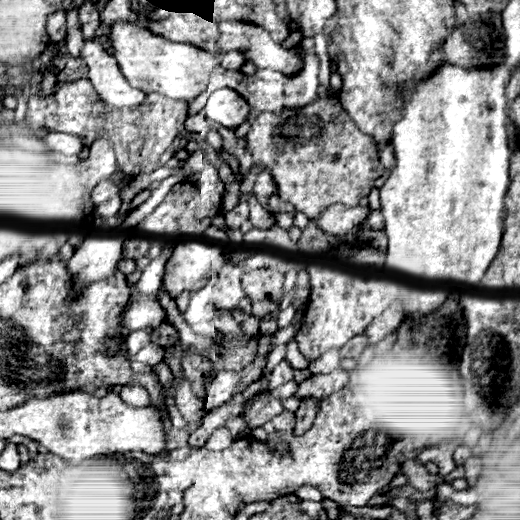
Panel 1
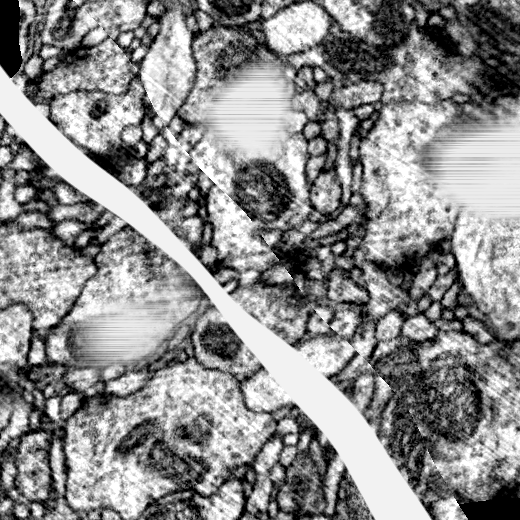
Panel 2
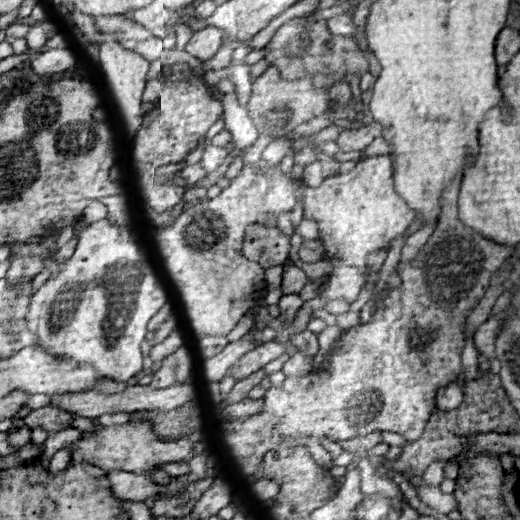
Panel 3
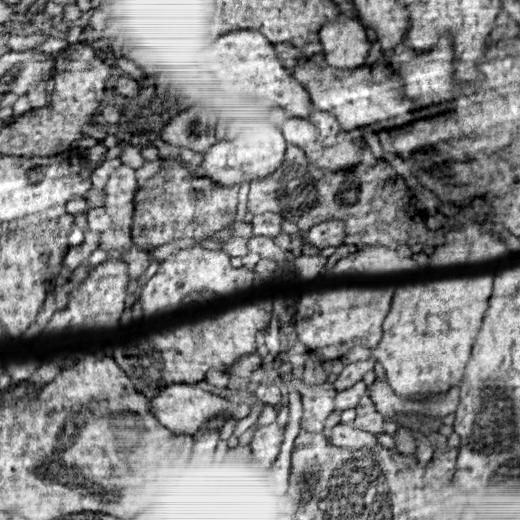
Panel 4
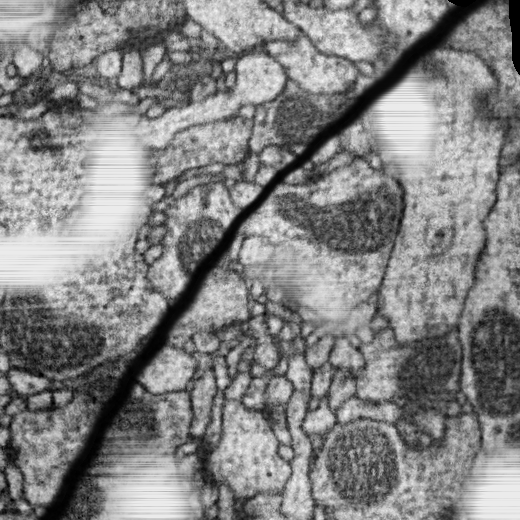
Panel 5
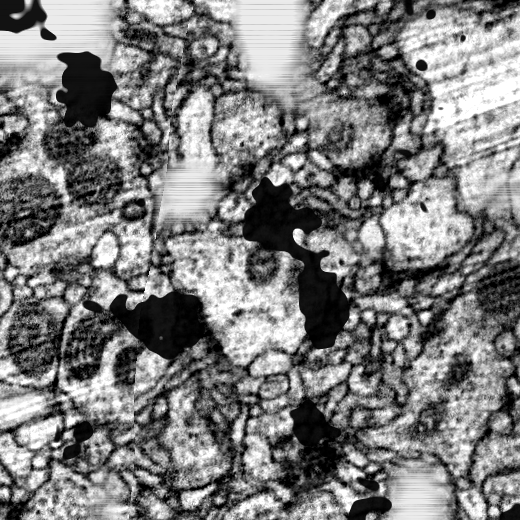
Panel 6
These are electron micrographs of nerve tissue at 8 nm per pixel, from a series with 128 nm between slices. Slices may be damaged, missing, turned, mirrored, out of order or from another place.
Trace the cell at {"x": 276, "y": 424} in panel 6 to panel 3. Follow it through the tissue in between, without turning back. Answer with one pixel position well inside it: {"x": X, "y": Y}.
{"x": 240, "y": 391}

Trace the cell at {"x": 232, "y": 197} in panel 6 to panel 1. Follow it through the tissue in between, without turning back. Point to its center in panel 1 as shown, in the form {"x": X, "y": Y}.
{"x": 191, "y": 260}

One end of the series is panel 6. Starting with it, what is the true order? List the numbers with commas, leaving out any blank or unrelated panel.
6, 3, 1, 5, 4, 2

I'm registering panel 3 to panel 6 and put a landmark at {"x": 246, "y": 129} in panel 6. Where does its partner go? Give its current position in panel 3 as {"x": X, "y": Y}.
{"x": 175, "y": 111}

